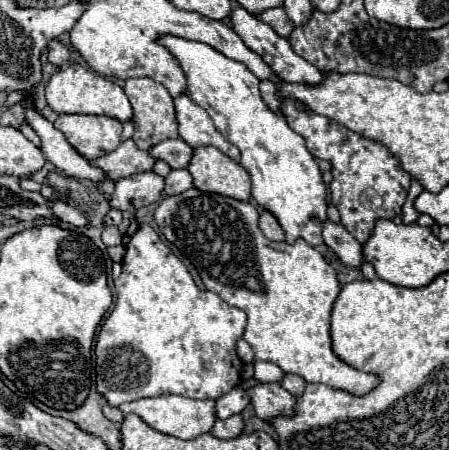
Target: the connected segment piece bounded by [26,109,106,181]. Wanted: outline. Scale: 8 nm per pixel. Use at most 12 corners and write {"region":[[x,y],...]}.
{"region":[[26,109],[28,125],[42,139],[44,157],[76,179],[104,181],[36,109]]}

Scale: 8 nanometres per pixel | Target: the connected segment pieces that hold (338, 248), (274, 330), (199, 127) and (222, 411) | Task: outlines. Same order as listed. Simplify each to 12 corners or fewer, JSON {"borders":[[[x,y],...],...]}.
{"borders":[[[324,221],[324,243],[344,265],[362,263],[362,245],[342,225]],[[194,187],[160,233],[248,315],[244,339],[306,383],[380,383],[332,351],[336,271],[268,241],[254,205]],[[186,95],[176,97],[178,133],[190,147],[214,145],[230,159],[240,151],[210,115]],[[234,387],[216,399],[218,419],[242,413],[250,403],[248,391]]]}

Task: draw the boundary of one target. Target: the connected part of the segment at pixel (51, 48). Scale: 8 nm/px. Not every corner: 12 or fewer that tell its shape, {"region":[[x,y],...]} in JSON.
{"region":[[58,39],[48,43],[48,61],[64,67],[68,49]]}

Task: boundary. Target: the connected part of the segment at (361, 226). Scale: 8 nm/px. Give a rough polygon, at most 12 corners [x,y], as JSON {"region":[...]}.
{"region":[[292,97],[280,111],[332,165],[330,201],[360,243],[402,213],[412,177],[386,145]]}

